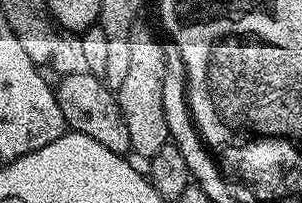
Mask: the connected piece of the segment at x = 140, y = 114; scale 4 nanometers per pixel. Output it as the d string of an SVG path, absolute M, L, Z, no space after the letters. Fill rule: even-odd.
M137 21L130 29L130 66L122 85L114 92L118 105L122 109L122 117L126 121L126 130L130 132L131 154L141 155L151 159L162 145L166 145L170 140L168 137L168 126L166 125L166 109L162 105L162 81L164 80L164 49L165 44L159 43L152 36L150 28L144 21Z

